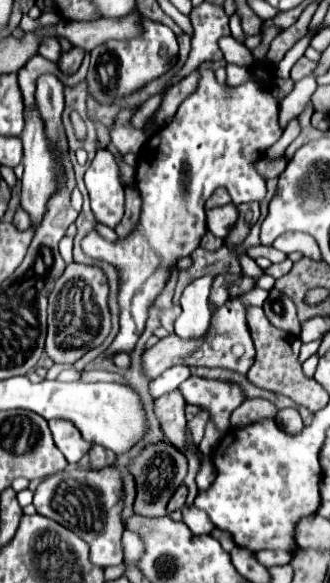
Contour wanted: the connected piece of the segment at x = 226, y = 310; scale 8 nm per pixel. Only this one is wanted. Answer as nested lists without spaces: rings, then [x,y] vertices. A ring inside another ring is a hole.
[[[255,287],[249,293],[245,293],[243,297],[237,299],[229,299],[221,309],[217,309],[211,315],[211,325],[207,329],[207,333],[199,339],[181,339],[179,335],[171,333],[165,339],[157,341],[151,349],[145,351],[143,355],[143,367],[149,379],[159,377],[165,369],[175,367],[175,365],[205,365],[205,367],[227,367],[231,371],[239,371],[239,373],[247,373],[249,365],[255,359],[255,347],[245,323],[245,311],[249,305],[263,305],[265,299],[269,297],[269,292]]]

